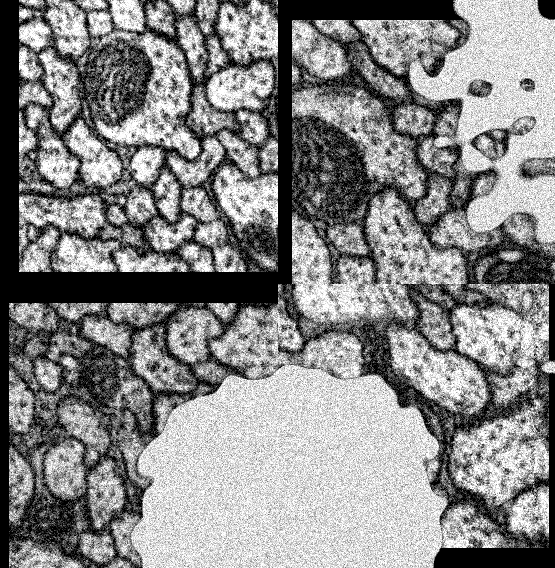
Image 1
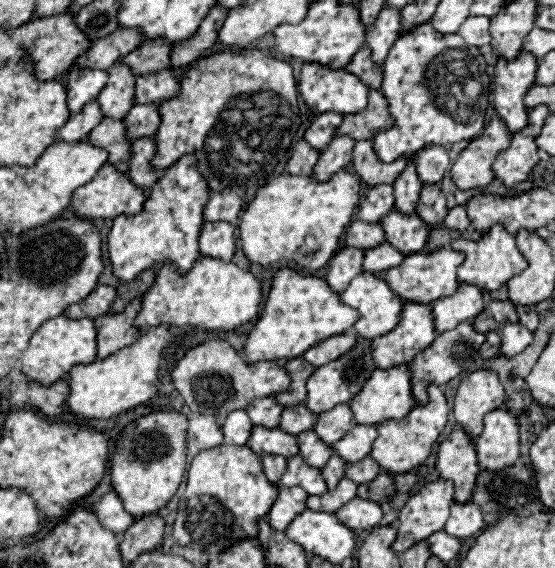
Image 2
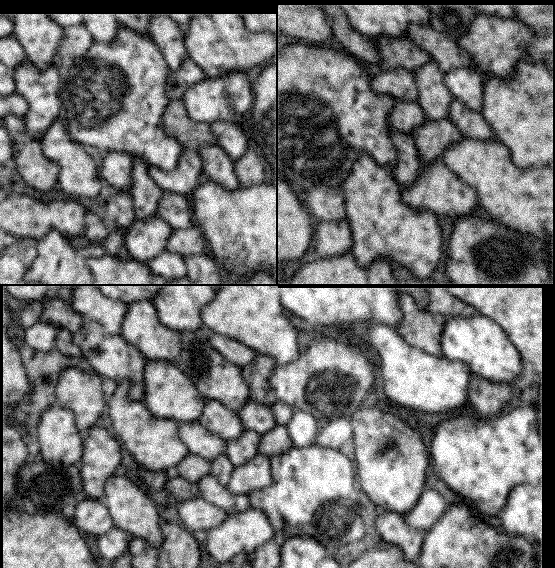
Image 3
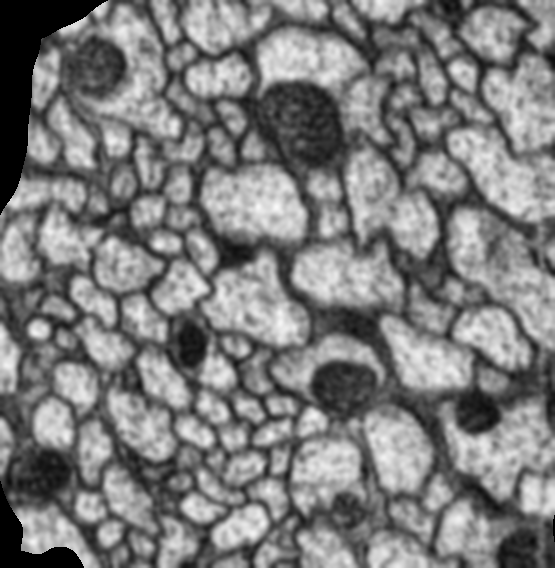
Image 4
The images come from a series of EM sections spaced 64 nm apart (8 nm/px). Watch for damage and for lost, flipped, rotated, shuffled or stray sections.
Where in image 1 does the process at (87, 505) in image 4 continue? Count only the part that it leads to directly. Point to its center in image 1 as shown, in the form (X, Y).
(96, 546)

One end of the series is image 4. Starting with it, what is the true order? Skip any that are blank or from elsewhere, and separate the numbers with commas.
4, 3, 2, 1

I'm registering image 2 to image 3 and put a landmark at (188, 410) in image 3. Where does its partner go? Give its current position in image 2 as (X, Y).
(369, 408)

